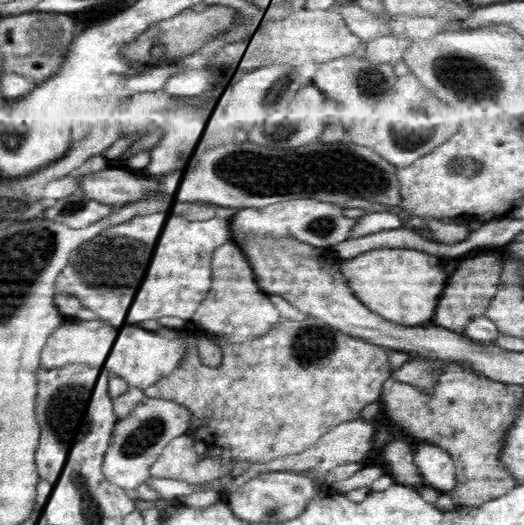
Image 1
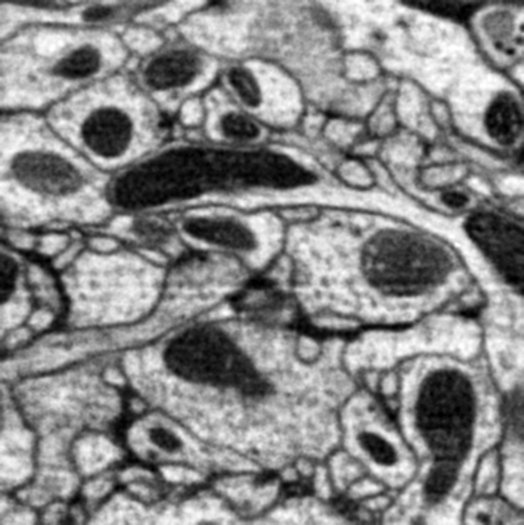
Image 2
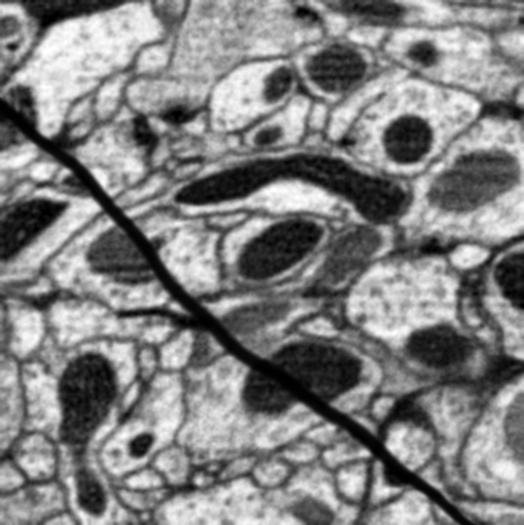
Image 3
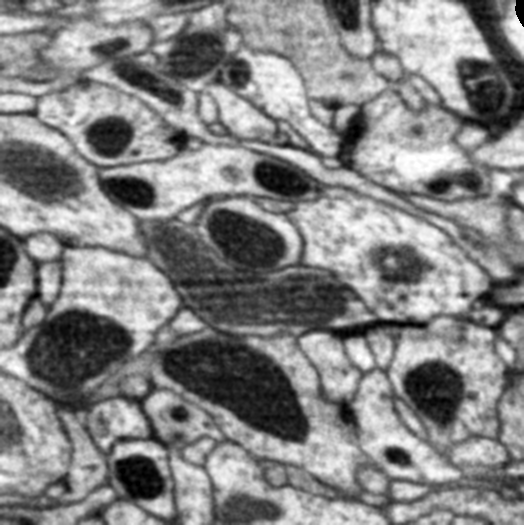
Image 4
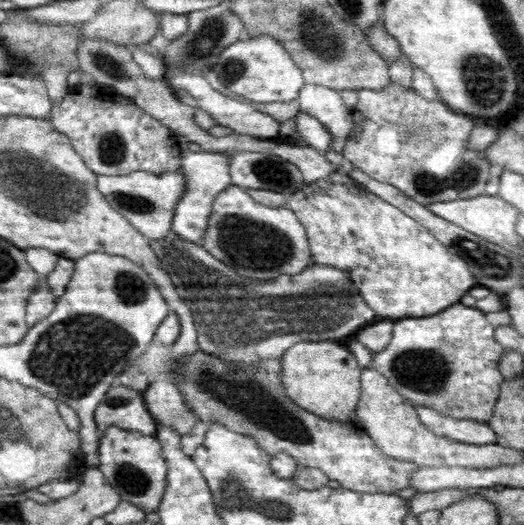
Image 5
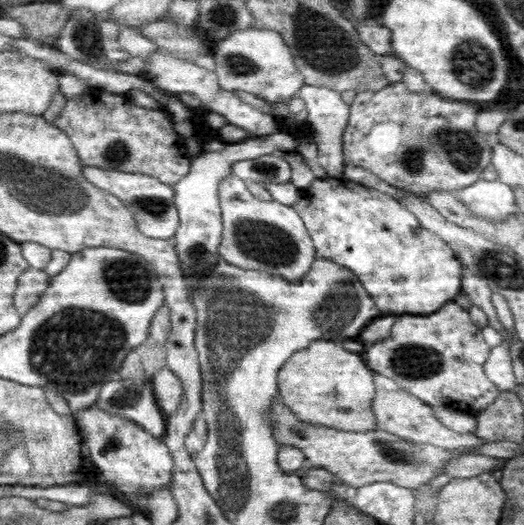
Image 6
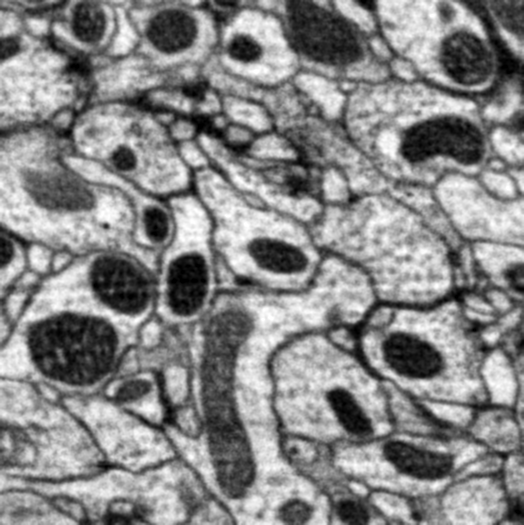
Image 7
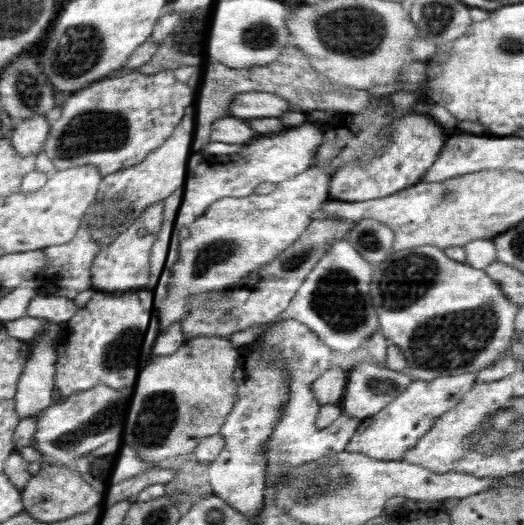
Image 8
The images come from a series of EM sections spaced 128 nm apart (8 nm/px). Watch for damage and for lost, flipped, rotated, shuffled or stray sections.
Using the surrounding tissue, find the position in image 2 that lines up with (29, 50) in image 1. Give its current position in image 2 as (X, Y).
(505, 47)

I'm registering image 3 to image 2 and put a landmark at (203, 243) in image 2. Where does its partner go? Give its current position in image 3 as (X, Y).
(313, 251)

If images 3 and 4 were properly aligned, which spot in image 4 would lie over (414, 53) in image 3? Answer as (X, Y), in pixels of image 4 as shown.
(103, 57)

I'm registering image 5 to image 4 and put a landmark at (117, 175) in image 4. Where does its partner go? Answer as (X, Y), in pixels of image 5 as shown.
(116, 185)

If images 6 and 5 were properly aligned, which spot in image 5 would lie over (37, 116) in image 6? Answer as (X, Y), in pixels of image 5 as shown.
(41, 120)

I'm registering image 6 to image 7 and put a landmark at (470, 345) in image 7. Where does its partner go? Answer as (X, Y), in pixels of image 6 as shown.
(467, 341)

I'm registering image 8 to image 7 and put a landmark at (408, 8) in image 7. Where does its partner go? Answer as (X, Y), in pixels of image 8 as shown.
(126, 5)

